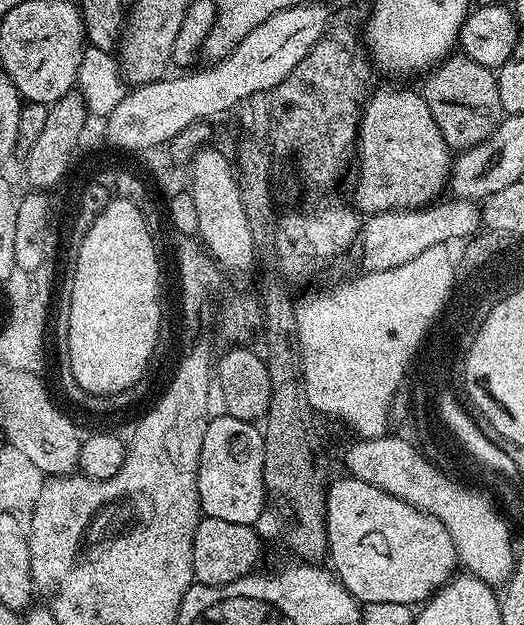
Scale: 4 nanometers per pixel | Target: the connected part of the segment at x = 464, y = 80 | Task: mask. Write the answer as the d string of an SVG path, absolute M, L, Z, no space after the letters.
M454 52L434 66L425 78L426 87L421 87L420 93L432 112L432 120L436 120L436 128L440 128L440 136L444 136L451 151L461 152L488 140L502 123L504 111L500 104L498 75L491 67L476 64L476 60Z

